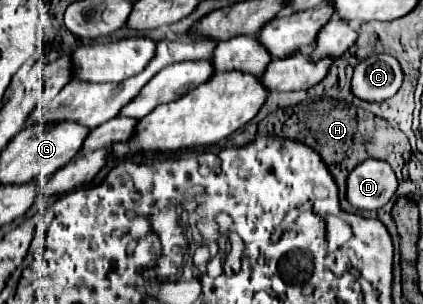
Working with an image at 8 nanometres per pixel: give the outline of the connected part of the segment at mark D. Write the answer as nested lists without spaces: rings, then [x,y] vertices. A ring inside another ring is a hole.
[[[365,159],[347,177],[347,199],[357,209],[381,209],[395,195],[395,191],[395,171],[381,159]]]

